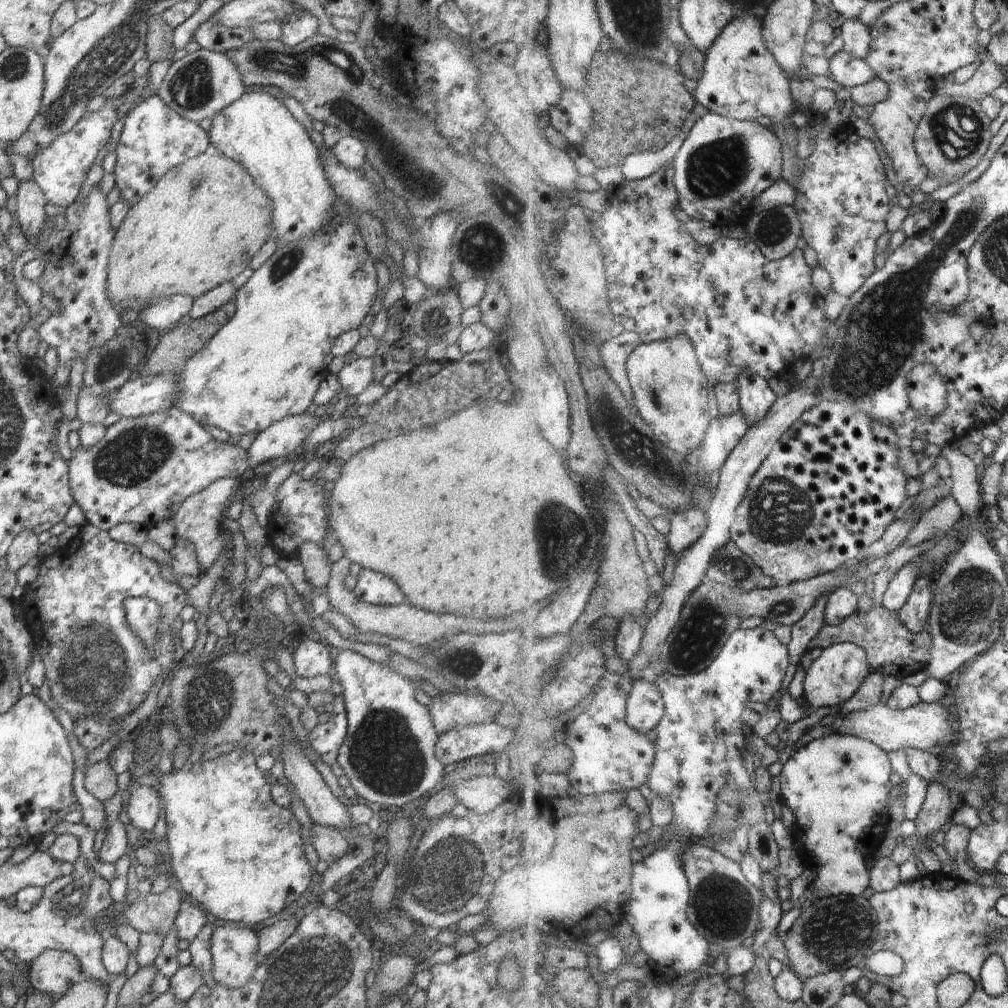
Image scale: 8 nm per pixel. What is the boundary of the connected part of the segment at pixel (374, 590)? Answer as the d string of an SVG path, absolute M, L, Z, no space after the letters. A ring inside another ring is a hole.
M362 569L357 577L358 583L352 592L359 600L376 606L398 606L407 603L401 588L384 574Z

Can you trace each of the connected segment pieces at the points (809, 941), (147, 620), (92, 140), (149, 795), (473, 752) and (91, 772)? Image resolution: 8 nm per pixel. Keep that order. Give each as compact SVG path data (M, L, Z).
M842 895L820 898L804 911L789 930L785 941L790 952L791 967L803 980L809 977L827 974L834 970L848 970L854 966L866 966L870 961L873 947L877 944L880 932L878 912L874 910L871 898L863 896Z
M131 597L124 602L126 620L133 632L144 642L150 650L158 640L158 628L162 624L160 606L147 597Z
M122 95L118 98L107 98L106 104L98 112L87 112L70 132L60 134L54 143L36 154L31 161L33 180L44 192L46 203L68 208L77 200L98 153L110 142L114 124L117 122L117 109L122 104Z
M141 783L132 790L128 804L128 818L139 830L151 832L157 824L162 810L162 801L158 793L146 783Z
M498 722L458 726L438 736L435 756L444 766L491 752L504 756L512 740L514 732Z
M107 761L94 762L85 768L84 786L94 798L104 803L117 792L117 775Z

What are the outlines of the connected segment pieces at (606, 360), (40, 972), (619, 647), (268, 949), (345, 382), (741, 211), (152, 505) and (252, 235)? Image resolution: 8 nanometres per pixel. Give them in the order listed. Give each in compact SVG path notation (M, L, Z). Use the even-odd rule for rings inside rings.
M624 331L616 338L600 348L602 366L612 374L612 378L620 384L626 398L635 404L634 390L629 378L628 360L630 356L643 344L637 331Z
M50 949L26 967L29 991L63 996L74 984L86 979L78 958L70 952Z
M626 618L621 623L621 629L616 636L616 646L612 649L613 654L618 655L630 667L634 658L642 652L645 630L642 624L634 618Z
M301 912L258 930L258 950L263 958L268 957L272 952L277 952L278 948L281 948L282 944L296 932L300 916Z
M372 357L358 358L358 360L343 366L337 375L342 394L354 400L359 394L364 392L372 383L376 361L377 358Z
M708 113L696 122L673 164L674 184L680 194L681 209L693 219L711 221L715 225L722 222L724 213L724 220L728 224L732 222L736 224L736 218L742 220L758 196L767 192L776 182L783 180L786 165L784 149L781 138L755 120L739 120L717 113Z
M173 407L147 416L121 418L105 430L105 436L96 446L86 450L80 445L72 451L72 459L67 462L69 490L91 526L110 532L122 523L130 523L148 531L162 520L173 519L190 496L216 480L224 477L245 480L249 469L247 459L247 452L240 446L218 442L190 415Z
M203 153L199 156L194 156L194 158L190 158L187 162L166 172L166 175L154 186L152 192L148 192L138 204L130 207L126 218L124 218L124 221L117 229L116 236L114 236L114 244L112 244L110 260L108 260L106 282L106 296L108 300L113 304L115 311L120 314L119 311L124 311L120 306L122 300L134 298L134 307L130 310L130 317L133 317L133 315L137 315L144 306L148 306L148 302L152 302L152 300L156 300L156 298L166 298L167 296L182 294L196 299L223 283L233 282L238 274L250 267L252 259L259 254L262 246L273 236L271 213L272 202L270 202L270 198L256 186L254 180L242 164L227 158L221 153L212 156Z

